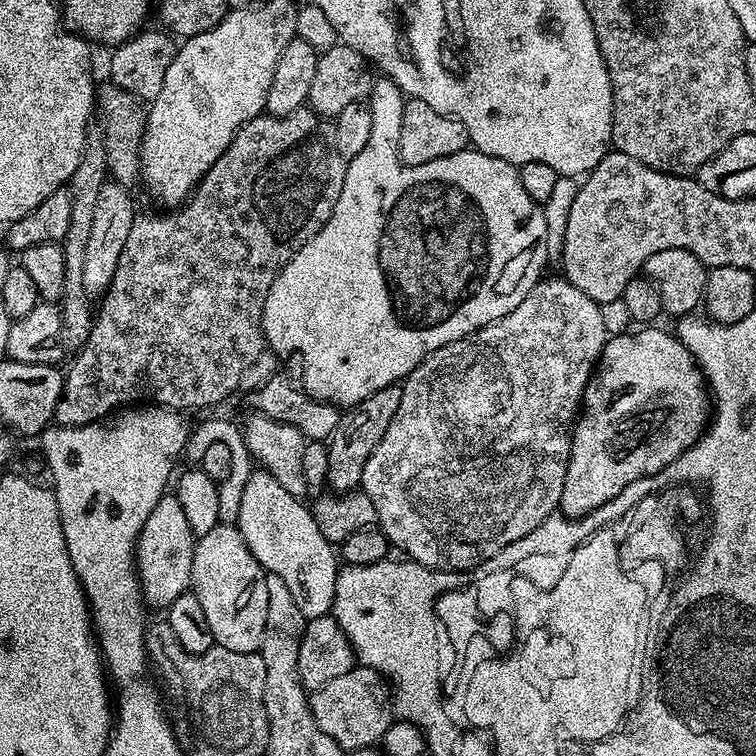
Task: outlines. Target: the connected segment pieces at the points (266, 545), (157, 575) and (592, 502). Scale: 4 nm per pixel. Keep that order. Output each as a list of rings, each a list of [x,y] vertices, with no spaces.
[[[261,468],[255,469],[243,488],[236,525],[255,560],[269,575],[281,578],[282,582],[286,583],[294,602],[297,603],[299,613],[309,620],[329,615],[333,611],[340,562],[334,546],[323,537],[314,521],[311,509],[300,503],[302,502],[299,497],[290,494],[272,474]]]
[[[166,494],[150,510],[150,518],[142,526],[136,539],[136,571],[140,577],[140,591],[149,605],[160,610],[167,609],[192,583],[192,559],[197,537],[192,535],[190,522],[182,511],[182,502],[175,494]]]
[[[644,326],[635,332],[629,330],[623,332],[620,336],[614,336],[604,343],[604,349],[599,360],[596,361],[596,367],[592,369],[592,377],[588,380],[588,385],[584,391],[582,407],[578,413],[578,419],[572,429],[572,449],[570,450],[570,462],[566,466],[566,482],[562,482],[562,498],[560,499],[559,511],[569,518],[577,516],[588,516],[590,510],[610,502],[614,494],[619,494],[623,488],[630,486],[630,482],[638,482],[638,478],[647,476],[656,476],[674,458],[678,458],[690,446],[694,446],[700,441],[710,424],[710,393],[708,385],[704,379],[704,371],[696,365],[696,360],[686,350],[684,343],[678,339],[671,331],[663,332],[658,326]]]

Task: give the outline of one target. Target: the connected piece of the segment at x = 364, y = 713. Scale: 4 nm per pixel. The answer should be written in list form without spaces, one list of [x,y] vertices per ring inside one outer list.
[[[354,666],[346,674],[322,686],[322,690],[311,693],[310,703],[314,722],[318,722],[322,732],[330,734],[330,738],[345,750],[379,745],[386,730],[394,723],[394,697],[389,681],[372,668]]]

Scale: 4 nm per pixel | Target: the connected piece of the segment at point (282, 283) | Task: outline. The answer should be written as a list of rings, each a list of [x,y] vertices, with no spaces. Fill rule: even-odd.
[[[365,146],[362,150],[364,165],[360,164],[357,156],[347,165],[342,194],[334,206],[332,217],[320,227],[314,238],[310,238],[310,242],[306,242],[306,246],[302,246],[302,250],[298,250],[298,254],[294,254],[294,258],[290,258],[290,262],[286,262],[274,286],[270,286],[266,294],[262,310],[265,345],[280,358],[297,352],[300,355],[300,368],[304,371],[304,391],[323,404],[334,404],[341,410],[370,398],[370,394],[378,394],[378,390],[386,386],[400,384],[427,356],[434,354],[434,350],[450,342],[458,342],[482,330],[482,326],[490,326],[490,322],[498,322],[498,318],[510,314],[510,310],[514,310],[514,306],[518,306],[518,302],[522,302],[522,298],[526,298],[526,294],[530,294],[532,287],[542,279],[543,272],[540,271],[544,264],[549,263],[546,218],[541,209],[533,205],[530,194],[522,190],[517,165],[475,150],[465,150],[426,162],[421,168],[407,168],[395,154],[389,154],[384,165],[380,165],[376,164],[378,153],[373,148]],[[384,180],[388,183],[388,192],[384,192],[384,200],[380,200],[377,185]],[[400,232],[408,232],[408,240],[400,240]]]

